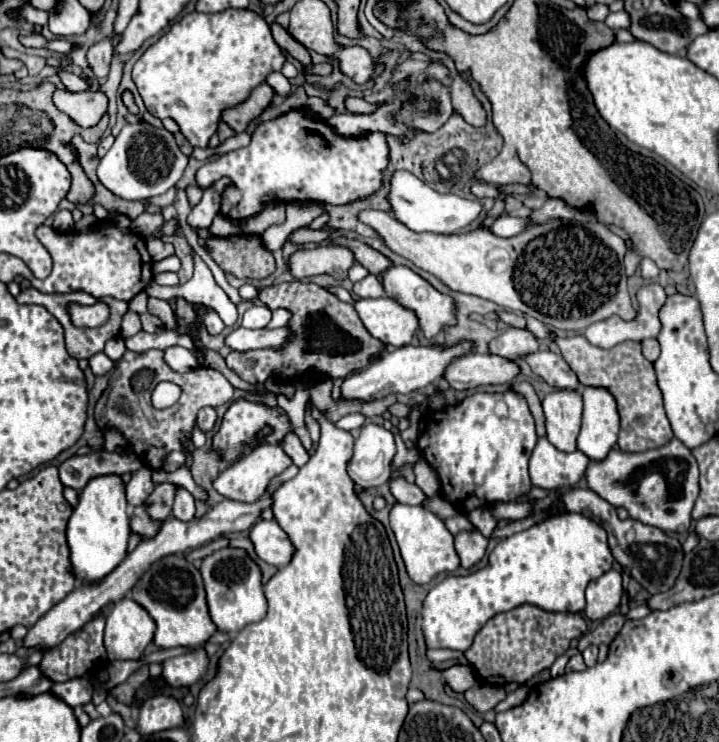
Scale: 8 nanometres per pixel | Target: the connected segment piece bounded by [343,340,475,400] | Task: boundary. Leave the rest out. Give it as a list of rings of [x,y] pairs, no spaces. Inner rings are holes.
[[[461,340],[453,346],[401,346],[393,352],[383,354],[381,360],[367,366],[363,372],[349,376],[343,382],[343,398],[359,398],[359,400],[375,400],[385,398],[387,394],[409,394],[421,390],[443,376],[447,366],[461,356],[467,356],[473,350],[473,340]]]

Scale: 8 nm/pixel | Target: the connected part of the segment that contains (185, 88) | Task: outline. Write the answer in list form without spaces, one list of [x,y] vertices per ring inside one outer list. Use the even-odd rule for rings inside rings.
[[[243,8],[243,10],[225,10],[225,12],[217,12],[217,14],[191,12],[191,14],[183,16],[179,22],[175,22],[175,24],[167,30],[167,34],[163,34],[153,46],[149,46],[149,48],[141,54],[141,58],[139,58],[139,60],[135,62],[135,66],[133,66],[133,82],[135,82],[135,86],[137,86],[137,90],[139,90],[141,98],[143,98],[145,108],[147,108],[153,116],[157,116],[157,118],[169,116],[171,120],[177,122],[181,134],[189,140],[191,146],[195,146],[195,148],[205,148],[207,142],[209,142],[209,138],[211,138],[213,134],[217,134],[217,130],[219,130],[219,122],[223,120],[223,110],[235,108],[235,106],[243,104],[243,102],[247,100],[247,96],[249,96],[259,84],[263,84],[273,70],[281,70],[283,64],[285,64],[285,54],[283,54],[283,50],[277,46],[277,42],[273,40],[271,30],[269,30],[269,24],[263,20],[261,14],[257,14],[257,12],[253,12],[253,10],[247,10],[247,8]],[[231,48],[241,48],[241,50],[239,50],[239,52],[241,52],[239,60],[233,60],[233,58],[231,58]]]

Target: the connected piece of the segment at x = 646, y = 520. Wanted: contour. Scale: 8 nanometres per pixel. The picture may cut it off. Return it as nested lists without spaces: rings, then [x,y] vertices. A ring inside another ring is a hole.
[[[673,438],[663,448],[655,448],[655,450],[639,452],[639,454],[629,454],[629,452],[621,452],[620,449],[612,449],[603,460],[593,460],[587,466],[585,476],[593,492],[597,492],[601,498],[605,498],[615,508],[617,506],[627,508],[629,516],[643,524],[657,526],[665,532],[687,532],[691,526],[691,510],[699,496],[699,468],[697,468],[697,460],[693,458],[691,450],[677,438]]]

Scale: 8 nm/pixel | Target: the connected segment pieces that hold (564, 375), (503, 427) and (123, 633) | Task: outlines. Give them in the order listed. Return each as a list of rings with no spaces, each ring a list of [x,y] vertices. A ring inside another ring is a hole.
[[[545,350],[545,352],[533,352],[525,356],[525,362],[531,366],[531,370],[541,376],[547,384],[551,384],[553,388],[567,388],[567,390],[575,390],[579,388],[579,380],[575,376],[575,372],[571,372],[569,364],[555,352]]]
[[[475,392],[465,400],[461,400],[459,404],[445,406],[443,410],[423,416],[419,422],[419,438],[417,438],[419,452],[439,476],[441,496],[463,514],[477,508],[487,508],[489,504],[495,502],[513,502],[521,496],[527,496],[533,488],[529,476],[529,458],[535,444],[537,444],[537,432],[533,414],[527,406],[525,396],[517,392],[503,392],[503,394]]]
[[[129,596],[115,602],[105,618],[105,650],[109,660],[139,660],[145,652],[145,646],[153,640],[155,632],[155,622],[147,614],[147,610]]]

